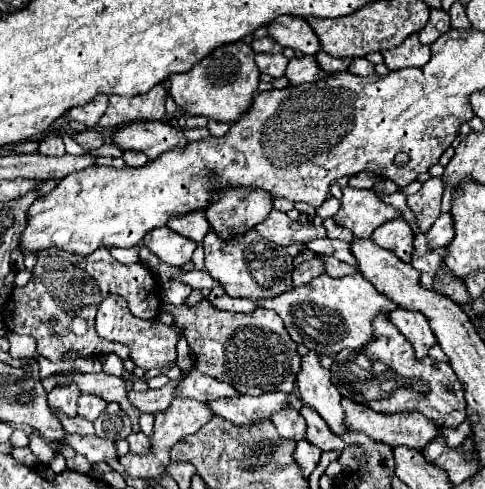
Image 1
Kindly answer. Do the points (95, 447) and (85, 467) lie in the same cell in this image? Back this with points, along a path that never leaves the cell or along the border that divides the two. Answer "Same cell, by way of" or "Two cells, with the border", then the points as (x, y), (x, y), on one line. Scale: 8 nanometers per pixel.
Two cells, with the border (56, 444), (72, 447), (76, 453), (81, 453), (93, 464)

